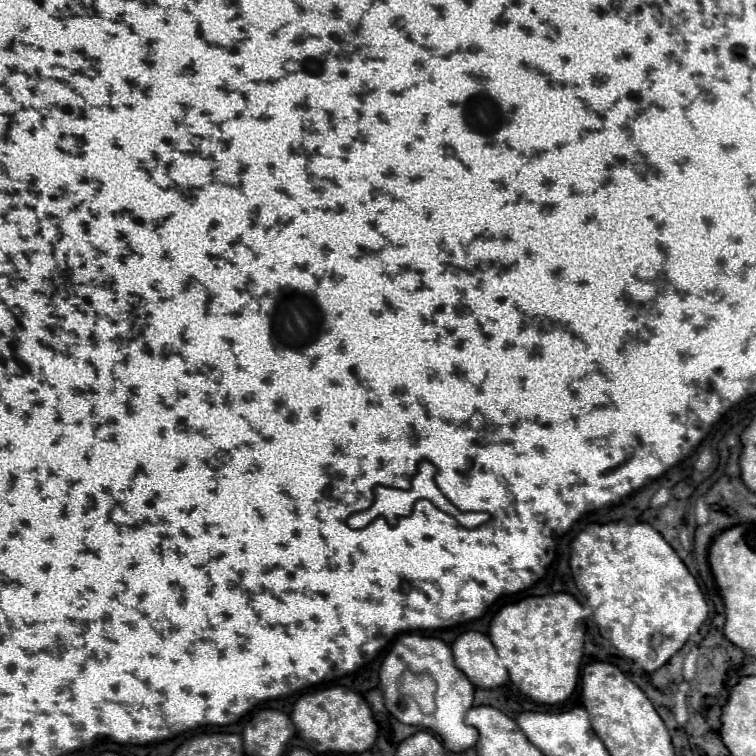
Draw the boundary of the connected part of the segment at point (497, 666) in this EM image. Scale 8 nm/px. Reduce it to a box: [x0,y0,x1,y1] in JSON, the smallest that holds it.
[452,632,508,688]

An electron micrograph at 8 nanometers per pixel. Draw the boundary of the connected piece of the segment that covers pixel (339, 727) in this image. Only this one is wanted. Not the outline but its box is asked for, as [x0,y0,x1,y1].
[292,686,378,754]

